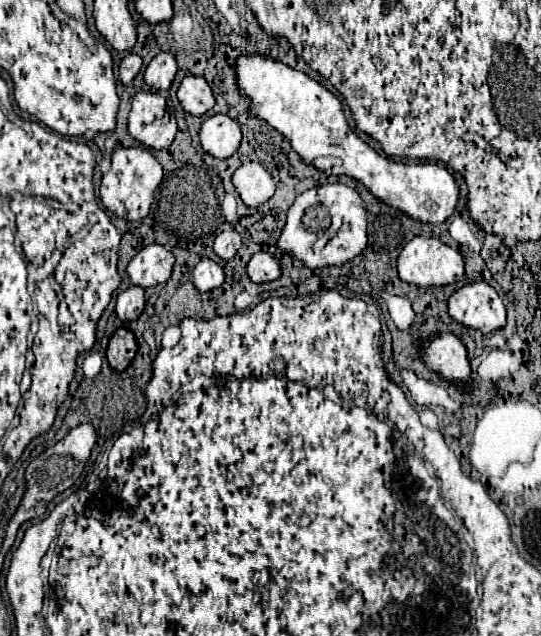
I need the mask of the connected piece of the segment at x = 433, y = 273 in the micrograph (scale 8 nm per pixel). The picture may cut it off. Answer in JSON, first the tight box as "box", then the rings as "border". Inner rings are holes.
{"box":[398,237,464,287],"border":[[[414,237],[404,245],[398,255],[398,275],[406,283],[414,283],[418,287],[432,287],[432,285],[448,285],[456,283],[464,275],[464,259],[458,249],[448,247],[436,237]]]}

